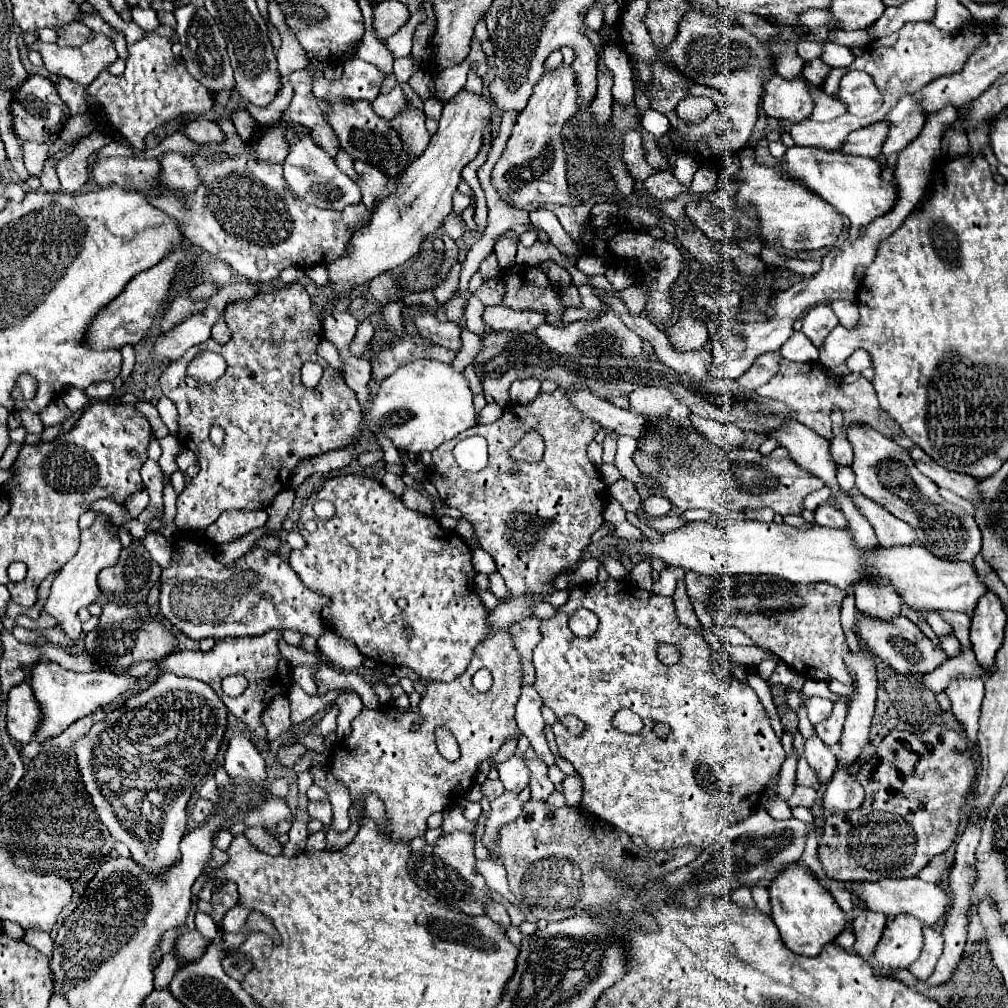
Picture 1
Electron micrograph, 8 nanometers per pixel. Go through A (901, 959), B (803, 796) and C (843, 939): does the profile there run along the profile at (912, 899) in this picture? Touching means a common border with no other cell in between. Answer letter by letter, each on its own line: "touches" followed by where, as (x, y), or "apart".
A: touches (910, 915)
B: apart
C: apart

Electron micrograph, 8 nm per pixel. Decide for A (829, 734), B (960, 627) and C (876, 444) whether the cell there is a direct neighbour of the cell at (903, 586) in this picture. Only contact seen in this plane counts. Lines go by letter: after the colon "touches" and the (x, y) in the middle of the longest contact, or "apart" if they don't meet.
A: apart
B: touches (956, 611)
C: touches (940, 557)

